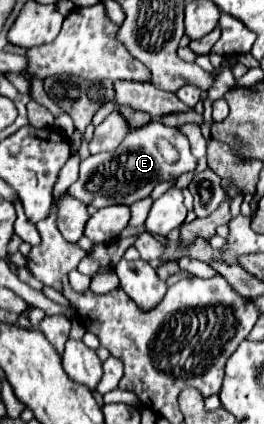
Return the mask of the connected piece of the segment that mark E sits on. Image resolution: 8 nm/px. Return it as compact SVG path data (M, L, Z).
M160 120L132 130L112 154L88 156L80 162L80 178L68 188L68 194L86 206L104 208L112 204L130 206L136 200L150 196L156 184L178 178L188 172L186 162L194 158L184 134L178 128L168 128Z

